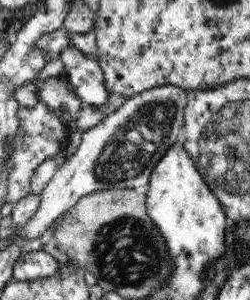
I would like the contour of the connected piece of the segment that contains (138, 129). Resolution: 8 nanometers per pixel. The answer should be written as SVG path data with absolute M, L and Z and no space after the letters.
M157 86L127 98L126 103L103 118L98 125L83 131L76 153L63 166L56 169L52 181L40 195L40 207L33 218L19 229L21 237L26 240L40 237L54 219L58 219L64 212L72 208L82 196L108 189L148 186L154 165L158 163L159 159L162 159L166 149L178 141L178 133L185 123L183 114L187 105L187 95L188 91L177 86Z

